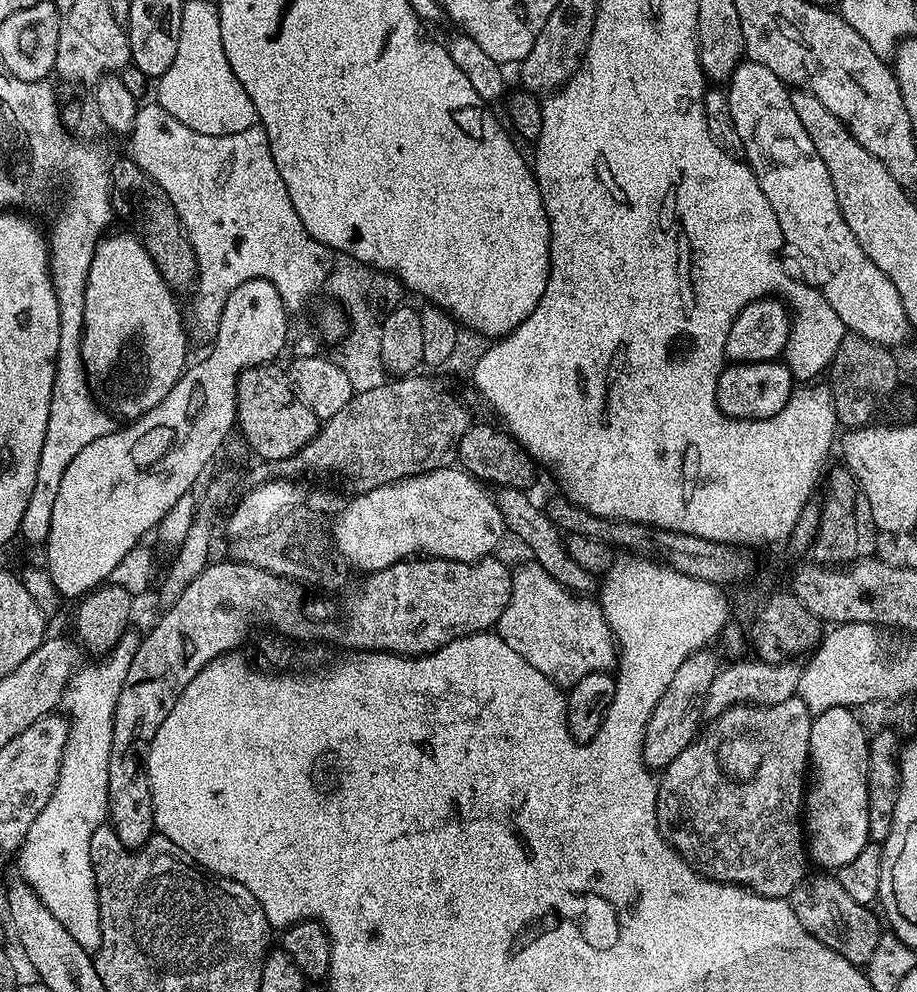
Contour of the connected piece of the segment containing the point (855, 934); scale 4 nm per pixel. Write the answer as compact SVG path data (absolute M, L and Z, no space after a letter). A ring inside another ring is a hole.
M816 874L809 875L801 880L798 886L794 886L790 897L790 903L798 922L818 942L822 942L826 948L842 954L850 963L857 966L867 965L870 954L874 952L874 946L880 941L882 929L872 913L871 907L854 902L846 890L837 882L835 875Z

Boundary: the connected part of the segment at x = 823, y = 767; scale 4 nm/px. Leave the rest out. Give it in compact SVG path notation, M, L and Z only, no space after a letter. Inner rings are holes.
M851 707L843 710L822 710L813 715L808 735L808 767L806 791L802 805L802 831L806 837L806 852L820 870L835 870L850 862L870 843L868 834L868 787L852 788L852 836L844 836L842 826L842 798L848 798L846 776L858 776L866 771L866 764L844 764L844 750L840 742L866 742L860 731L860 720Z

